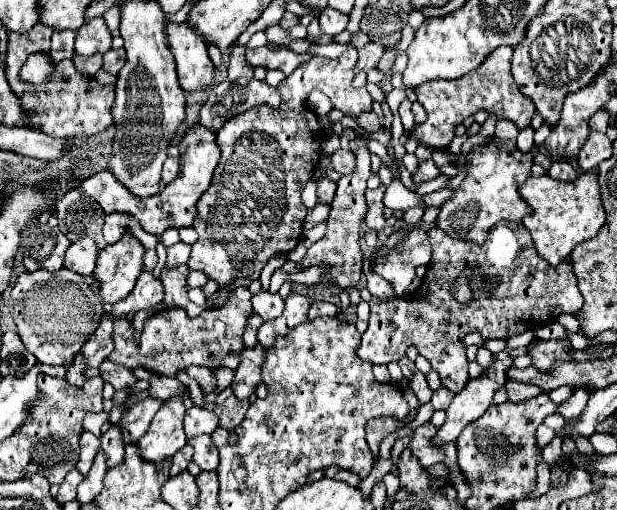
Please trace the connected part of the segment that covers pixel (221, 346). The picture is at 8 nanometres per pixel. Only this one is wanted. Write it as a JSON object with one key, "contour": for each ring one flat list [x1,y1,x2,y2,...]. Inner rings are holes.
{"contour":[[236,288,224,308,206,308,196,318,188,318,182,308,166,308,144,320,140,338,136,338,136,330,132,322,120,316,114,320,114,332,112,332,114,350,108,356,108,360,126,366,130,370,142,366,154,374,172,376,172,378,192,364,218,368,224,356,240,354,244,350,242,334,246,328,246,320,252,314,250,298,252,292,248,288]]}

